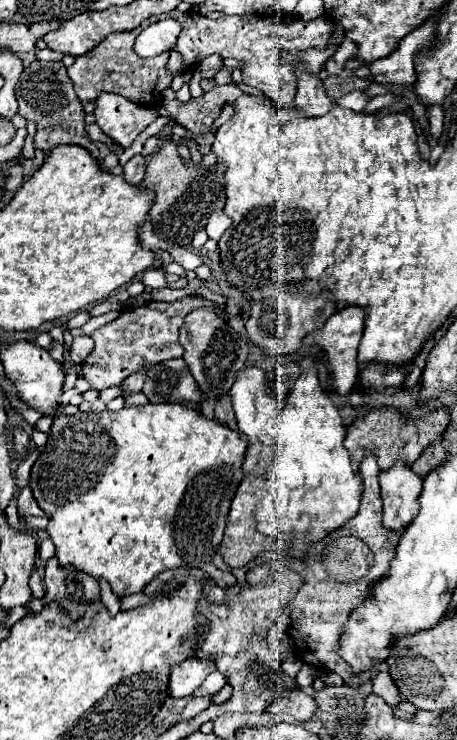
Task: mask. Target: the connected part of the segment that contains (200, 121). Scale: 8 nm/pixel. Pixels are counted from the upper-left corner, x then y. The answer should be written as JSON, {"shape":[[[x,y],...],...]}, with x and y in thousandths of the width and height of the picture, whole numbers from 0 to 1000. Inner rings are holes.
{"shape":[[[512,114],[473,116],[468,122],[411,138],[394,138],[385,132],[376,138],[354,138],[346,143],[346,154],[376,157],[376,162],[385,162],[420,181],[420,186],[438,195],[442,205],[455,208],[464,197],[464,184],[455,184],[455,176],[464,173],[464,165],[481,157],[486,146],[495,141],[512,141],[525,127],[530,122],[521,122]]]}

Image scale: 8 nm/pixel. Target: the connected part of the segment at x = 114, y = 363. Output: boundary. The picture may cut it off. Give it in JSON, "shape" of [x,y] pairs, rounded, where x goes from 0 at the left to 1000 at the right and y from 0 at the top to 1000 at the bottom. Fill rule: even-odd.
{"shape":[[[398,403],[385,408],[333,405],[328,411],[267,419],[254,432],[201,449],[210,468],[179,492],[179,505],[193,514],[197,524],[228,527],[241,522],[258,522],[276,508],[302,503],[311,495],[337,495],[372,484],[394,484],[403,478],[403,470],[389,465],[389,446],[407,424],[433,414],[460,414],[473,416],[477,424],[490,424],[490,414],[473,414],[468,408],[438,403]]]}

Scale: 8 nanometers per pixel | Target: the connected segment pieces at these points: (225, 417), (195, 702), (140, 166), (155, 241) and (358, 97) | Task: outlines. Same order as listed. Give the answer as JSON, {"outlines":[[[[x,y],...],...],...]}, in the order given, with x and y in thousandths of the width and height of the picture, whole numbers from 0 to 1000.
{"outlines":[[[[490,532],[490,535],[481,535],[481,541],[473,541],[468,562],[481,570],[499,573],[503,578],[516,578],[516,562],[508,559],[508,538],[503,538],[503,532]]],[[[455,938],[455,941],[442,941],[442,943],[425,941],[425,943],[411,949],[411,954],[403,957],[394,973],[416,973],[416,970],[425,970],[429,965],[438,965],[438,962],[451,959],[455,954],[464,954],[464,946],[468,946],[468,938]]],[[[306,208],[306,211],[293,211],[284,214],[276,222],[271,222],[271,241],[289,249],[298,246],[311,246],[319,238],[319,214]]],[[[315,300],[315,305],[306,308],[306,327],[315,330],[315,335],[328,335],[328,338],[354,335],[354,324],[337,316],[328,300]]],[[[775,122],[775,124],[740,132],[735,138],[740,138],[744,143],[757,143],[757,146],[775,149],[775,151],[788,151],[788,149],[796,149],[796,143],[805,141],[810,132],[814,132],[814,130],[810,130],[801,122]]]]}

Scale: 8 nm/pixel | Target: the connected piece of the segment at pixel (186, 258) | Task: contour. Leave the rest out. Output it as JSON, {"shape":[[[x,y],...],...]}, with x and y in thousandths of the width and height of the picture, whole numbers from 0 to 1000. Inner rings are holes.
{"shape":[[[385,332],[385,335],[368,335],[368,341],[381,349],[381,354],[403,359],[403,365],[429,365],[446,354],[446,346],[438,346],[429,338],[416,338],[416,335]]]}

